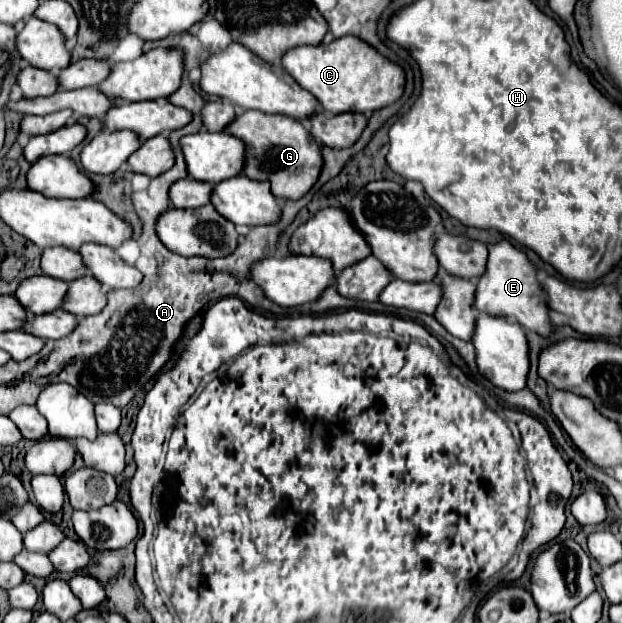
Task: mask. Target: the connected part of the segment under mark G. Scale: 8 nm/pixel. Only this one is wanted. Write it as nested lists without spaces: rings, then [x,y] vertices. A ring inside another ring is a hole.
[[[238,110],[238,116],[228,124],[228,130],[246,144],[246,164],[242,174],[258,182],[270,182],[276,198],[298,200],[316,184],[324,164],[322,146],[310,136],[302,122],[280,114]]]

